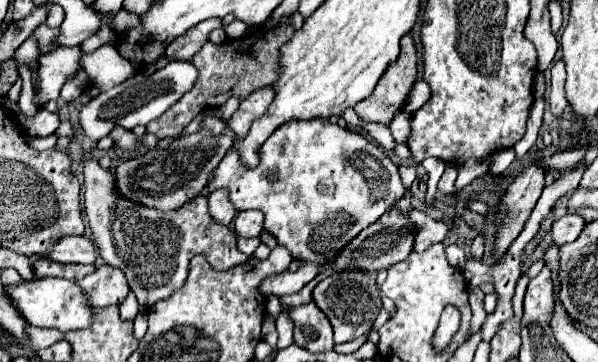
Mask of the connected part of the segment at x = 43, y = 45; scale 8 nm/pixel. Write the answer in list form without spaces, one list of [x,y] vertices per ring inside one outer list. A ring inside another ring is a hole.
[[[40,24],[38,28],[34,28],[34,30],[32,30],[32,34],[30,34],[30,36],[32,36],[32,38],[36,38],[40,54],[48,54],[48,52],[56,50],[56,46],[58,46],[58,42],[56,42],[58,28],[50,28],[50,26],[46,26],[46,24]]]

